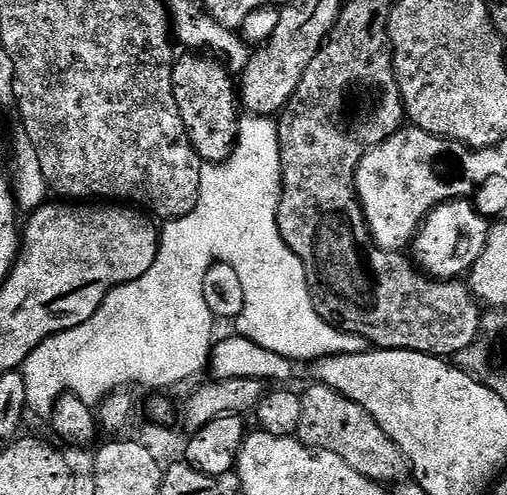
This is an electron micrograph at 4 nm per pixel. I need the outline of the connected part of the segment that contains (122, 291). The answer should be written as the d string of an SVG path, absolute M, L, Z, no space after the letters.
M245 115L237 123L237 142L231 151L231 155L225 161L216 163L205 163L201 167L201 182L199 183L199 195L195 207L187 215L176 219L169 219L164 222L163 228L159 233L159 244L155 263L151 263L151 271L147 275L139 275L126 285L116 285L110 293L103 299L99 311L95 311L92 321L83 323L79 327L64 329L62 333L56 333L54 337L48 337L41 345L35 346L25 360L23 372L25 372L25 401L24 404L30 410L34 409L37 413L49 415L53 409L53 404L60 396L65 393L73 393L79 399L88 403L100 402L109 393L116 389L125 389L133 387L129 385L177 385L180 381L185 381L188 377L193 377L201 368L208 366L211 361L211 340L209 341L209 321L211 314L207 307L207 299L203 299L203 279L211 265L222 264L235 267L239 274L239 284L243 286L243 311L235 319L237 325L236 332L240 336L251 339L259 343L259 347L267 347L267 351L275 351L275 355L283 355L292 361L304 361L312 363L321 357L330 357L331 355L359 355L366 353L371 348L369 341L363 339L354 333L344 333L341 329L336 329L331 323L327 323L315 311L313 300L309 294L309 284L307 275L303 271L303 263L299 255L295 255L287 247L283 235L279 235L279 223L277 222L277 212L279 211L279 199L281 198L281 152L279 151L279 135L277 134L277 123L273 117L254 117Z

